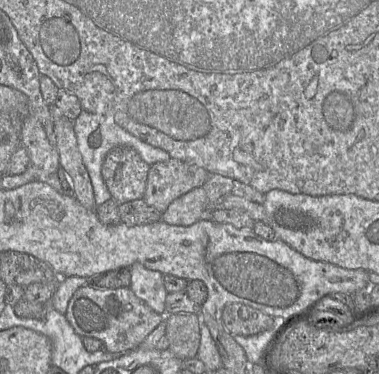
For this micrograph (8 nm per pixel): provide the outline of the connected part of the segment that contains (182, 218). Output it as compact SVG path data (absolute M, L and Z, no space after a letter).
M194 188L175 199L161 214L161 220L174 226L191 226L200 220L200 216L207 208L205 189Z

